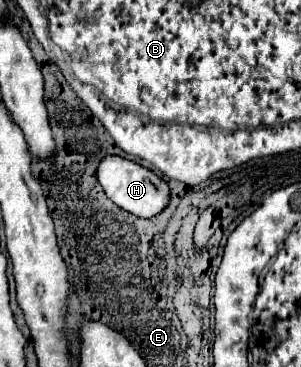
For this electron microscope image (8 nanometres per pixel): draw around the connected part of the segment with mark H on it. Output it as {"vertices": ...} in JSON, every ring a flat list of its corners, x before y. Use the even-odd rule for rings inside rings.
{"vertices":[[108,155,106,159,102,159,102,163,98,165,98,181,100,181,106,197,114,205,118,205,120,209,124,209,136,217,142,217,142,219,150,219,150,217,158,215,170,203,170,187,164,179,160,179,150,169,146,169,138,163,116,157,116,155]]}

